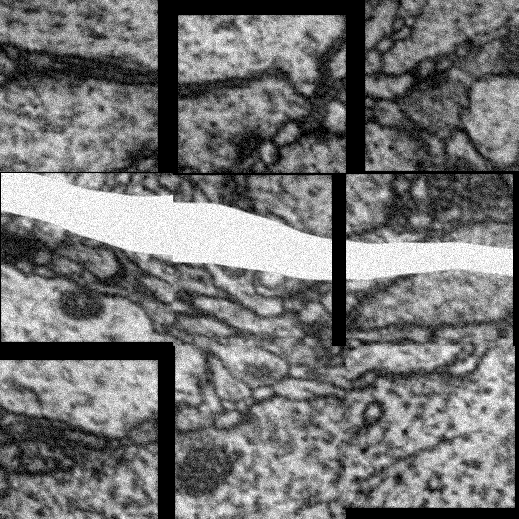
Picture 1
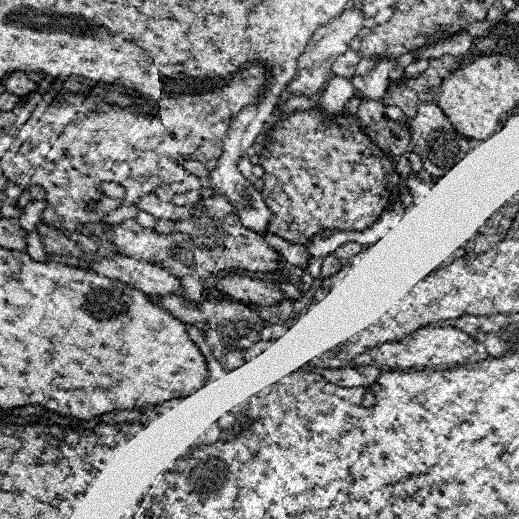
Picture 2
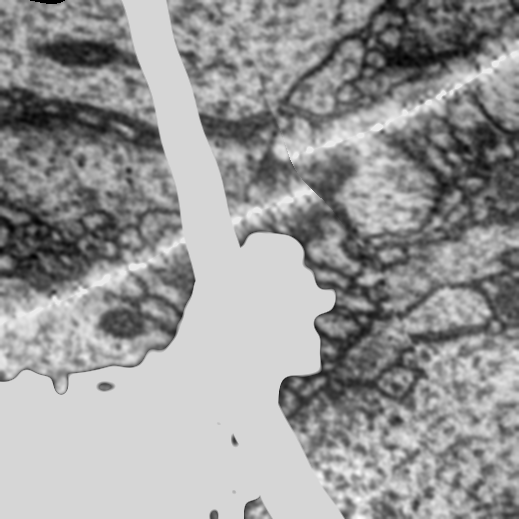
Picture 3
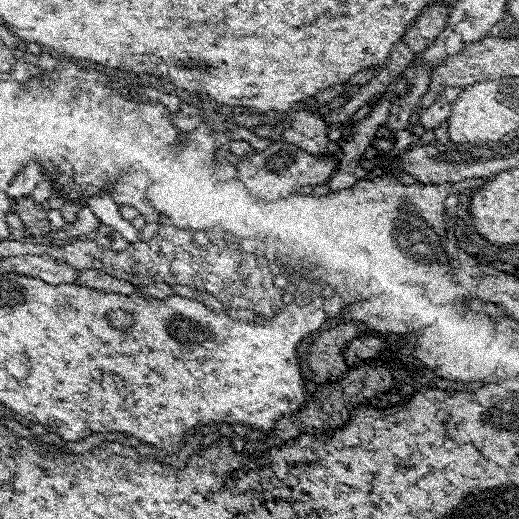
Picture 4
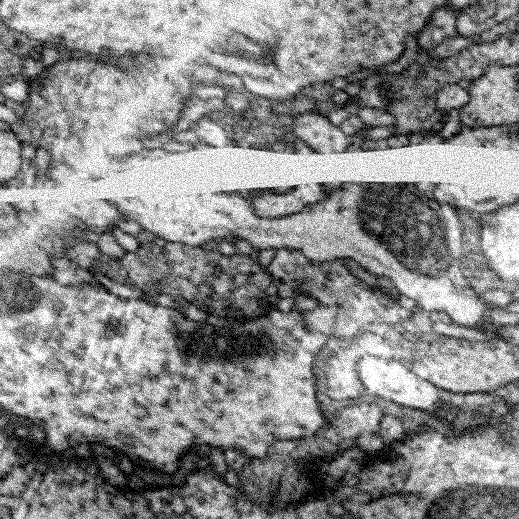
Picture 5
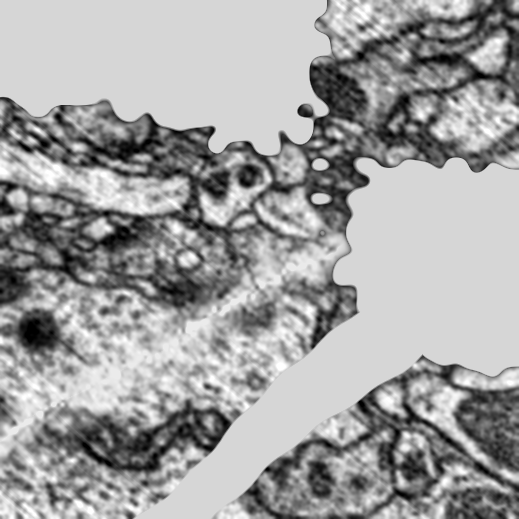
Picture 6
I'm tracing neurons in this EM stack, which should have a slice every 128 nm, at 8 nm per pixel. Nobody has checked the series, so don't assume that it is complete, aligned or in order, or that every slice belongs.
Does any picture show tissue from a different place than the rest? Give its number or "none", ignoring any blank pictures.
none

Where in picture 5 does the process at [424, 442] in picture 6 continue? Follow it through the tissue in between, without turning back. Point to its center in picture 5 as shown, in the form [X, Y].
[391, 429]

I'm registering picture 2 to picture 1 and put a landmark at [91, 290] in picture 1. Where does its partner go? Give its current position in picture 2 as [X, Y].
[103, 282]

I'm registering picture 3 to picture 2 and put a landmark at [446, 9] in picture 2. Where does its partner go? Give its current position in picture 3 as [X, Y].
[460, 25]

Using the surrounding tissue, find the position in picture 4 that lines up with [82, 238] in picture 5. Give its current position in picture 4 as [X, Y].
[87, 244]

